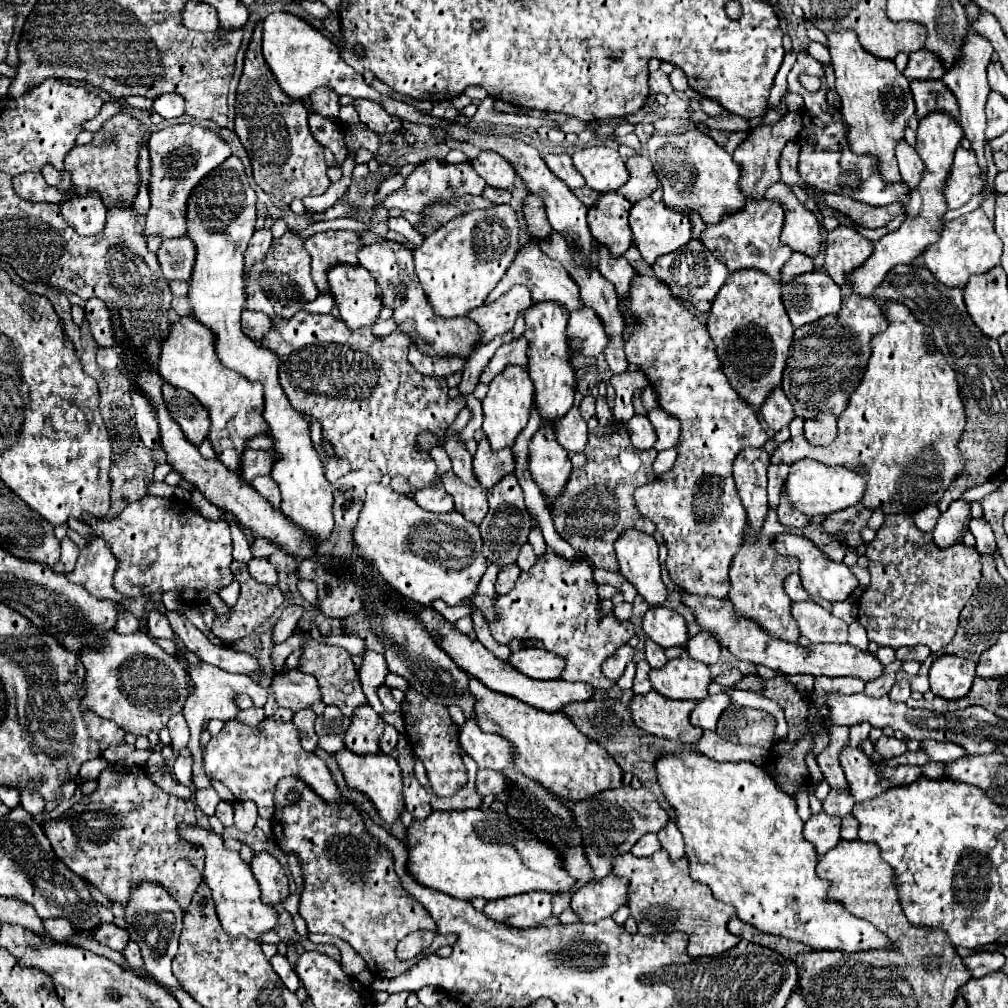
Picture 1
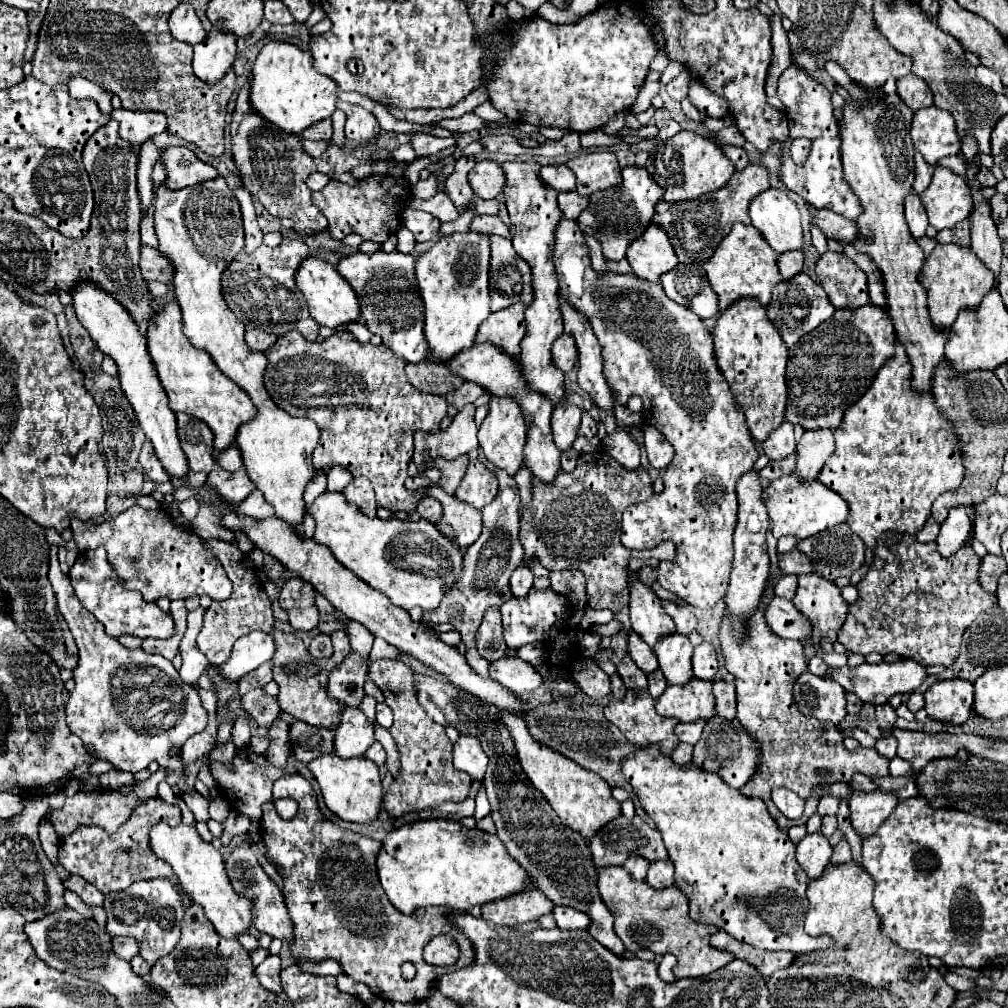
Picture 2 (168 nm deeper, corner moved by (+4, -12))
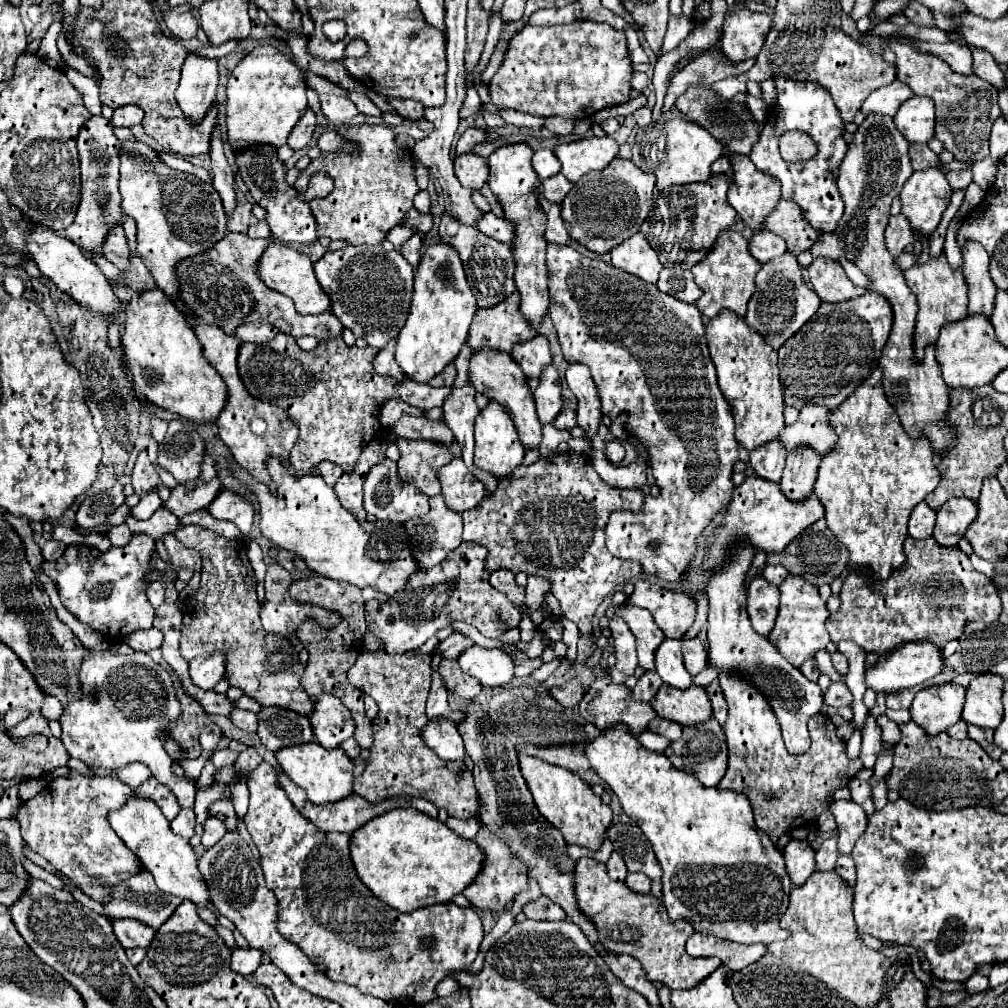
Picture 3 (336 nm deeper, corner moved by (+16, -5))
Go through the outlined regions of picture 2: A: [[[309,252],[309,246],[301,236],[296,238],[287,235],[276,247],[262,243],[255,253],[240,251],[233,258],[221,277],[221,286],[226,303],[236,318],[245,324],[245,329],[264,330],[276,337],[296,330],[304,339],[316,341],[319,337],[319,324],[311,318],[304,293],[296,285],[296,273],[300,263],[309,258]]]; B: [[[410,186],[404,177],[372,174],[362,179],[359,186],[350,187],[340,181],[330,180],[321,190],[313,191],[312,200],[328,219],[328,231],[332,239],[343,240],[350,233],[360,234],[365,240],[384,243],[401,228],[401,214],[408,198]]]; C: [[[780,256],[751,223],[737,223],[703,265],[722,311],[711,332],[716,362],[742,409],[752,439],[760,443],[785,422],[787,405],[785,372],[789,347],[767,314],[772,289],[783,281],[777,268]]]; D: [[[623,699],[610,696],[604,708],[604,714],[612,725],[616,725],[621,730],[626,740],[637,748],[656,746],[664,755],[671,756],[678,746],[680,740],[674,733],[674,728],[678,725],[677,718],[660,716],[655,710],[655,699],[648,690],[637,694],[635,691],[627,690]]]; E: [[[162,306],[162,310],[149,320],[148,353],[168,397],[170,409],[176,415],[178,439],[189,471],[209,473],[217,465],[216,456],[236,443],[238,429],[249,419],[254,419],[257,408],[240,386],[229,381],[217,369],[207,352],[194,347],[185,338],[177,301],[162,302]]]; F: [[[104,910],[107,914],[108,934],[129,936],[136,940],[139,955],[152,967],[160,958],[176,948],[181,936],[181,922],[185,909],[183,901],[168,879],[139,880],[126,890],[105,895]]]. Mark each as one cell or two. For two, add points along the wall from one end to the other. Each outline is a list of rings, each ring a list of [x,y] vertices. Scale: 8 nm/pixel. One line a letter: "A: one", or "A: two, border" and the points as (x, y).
A: one
B: one
C: two, border (766, 307), (754, 297), (745, 296), (736, 299), (722, 312)
D: one
E: two, border (175, 413), (184, 411), (193, 414), (209, 427), (213, 434), (213, 452), (216, 455)
F: one

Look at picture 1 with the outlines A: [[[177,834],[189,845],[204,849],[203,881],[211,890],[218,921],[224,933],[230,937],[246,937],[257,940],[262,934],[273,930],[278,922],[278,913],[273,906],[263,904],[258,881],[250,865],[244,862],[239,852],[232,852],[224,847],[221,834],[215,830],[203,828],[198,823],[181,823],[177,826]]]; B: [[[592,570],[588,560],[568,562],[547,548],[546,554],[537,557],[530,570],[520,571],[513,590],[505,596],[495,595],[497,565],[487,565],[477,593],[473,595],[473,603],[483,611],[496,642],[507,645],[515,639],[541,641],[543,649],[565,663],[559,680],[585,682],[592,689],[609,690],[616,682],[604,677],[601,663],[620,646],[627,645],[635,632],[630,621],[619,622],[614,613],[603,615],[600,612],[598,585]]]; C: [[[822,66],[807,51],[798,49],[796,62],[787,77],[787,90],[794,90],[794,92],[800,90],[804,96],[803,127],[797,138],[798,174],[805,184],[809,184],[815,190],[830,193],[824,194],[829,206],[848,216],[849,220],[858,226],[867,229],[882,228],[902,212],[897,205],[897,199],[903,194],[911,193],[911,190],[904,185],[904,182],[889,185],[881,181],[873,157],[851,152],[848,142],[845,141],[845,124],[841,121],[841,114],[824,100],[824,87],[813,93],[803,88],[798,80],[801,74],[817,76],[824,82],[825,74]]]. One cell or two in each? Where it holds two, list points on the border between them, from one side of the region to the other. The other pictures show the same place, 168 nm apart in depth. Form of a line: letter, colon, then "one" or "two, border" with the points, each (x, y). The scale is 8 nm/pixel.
A: one
B: one
C: two, border (830, 194), (843, 194), (872, 205), (896, 203)

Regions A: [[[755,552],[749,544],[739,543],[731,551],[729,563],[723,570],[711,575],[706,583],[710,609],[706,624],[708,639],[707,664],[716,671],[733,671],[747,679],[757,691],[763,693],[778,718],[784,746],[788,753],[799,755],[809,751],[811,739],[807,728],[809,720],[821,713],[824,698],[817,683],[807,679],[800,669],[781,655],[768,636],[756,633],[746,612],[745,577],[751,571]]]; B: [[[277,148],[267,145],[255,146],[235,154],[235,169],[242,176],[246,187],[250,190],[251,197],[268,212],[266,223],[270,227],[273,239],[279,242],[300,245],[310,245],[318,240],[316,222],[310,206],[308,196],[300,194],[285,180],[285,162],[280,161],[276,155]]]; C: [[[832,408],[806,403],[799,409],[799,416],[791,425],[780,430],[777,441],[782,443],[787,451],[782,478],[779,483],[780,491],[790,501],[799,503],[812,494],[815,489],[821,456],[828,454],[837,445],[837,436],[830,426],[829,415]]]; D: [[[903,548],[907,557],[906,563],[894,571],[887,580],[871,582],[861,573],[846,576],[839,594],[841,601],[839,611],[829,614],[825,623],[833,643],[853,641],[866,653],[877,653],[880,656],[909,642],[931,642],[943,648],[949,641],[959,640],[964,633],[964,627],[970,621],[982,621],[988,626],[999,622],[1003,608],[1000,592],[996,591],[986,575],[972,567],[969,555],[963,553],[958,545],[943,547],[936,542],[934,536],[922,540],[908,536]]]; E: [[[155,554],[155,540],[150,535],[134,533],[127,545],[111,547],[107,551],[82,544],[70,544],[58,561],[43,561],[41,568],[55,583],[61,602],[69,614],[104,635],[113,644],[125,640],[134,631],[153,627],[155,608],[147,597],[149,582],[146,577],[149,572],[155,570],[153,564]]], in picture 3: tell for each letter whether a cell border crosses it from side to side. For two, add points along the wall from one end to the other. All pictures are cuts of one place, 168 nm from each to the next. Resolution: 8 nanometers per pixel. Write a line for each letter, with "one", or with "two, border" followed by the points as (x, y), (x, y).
A: one
B: one
C: two, border (787, 453), (800, 446), (809, 446), (820, 456)
D: one
E: one

